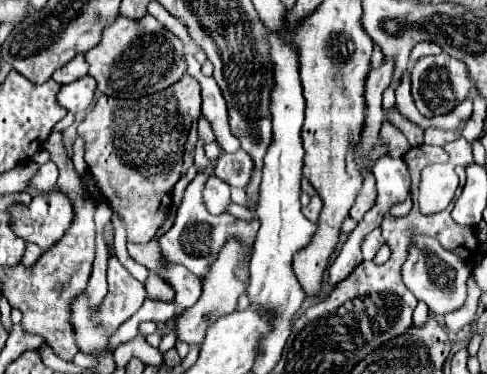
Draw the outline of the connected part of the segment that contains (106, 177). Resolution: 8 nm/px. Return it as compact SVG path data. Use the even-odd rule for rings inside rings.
M184 75L172 87L148 95L144 99L112 99L102 95L86 119L78 125L78 135L84 139L84 159L96 187L102 197L108 201L112 211L126 223L126 237L130 243L148 243L154 237L154 231L166 221L168 209L172 205L170 191L182 175L182 155L184 143L190 129L190 123L200 115L200 83ZM154 127L170 127L170 145L162 141L160 135L154 137Z

